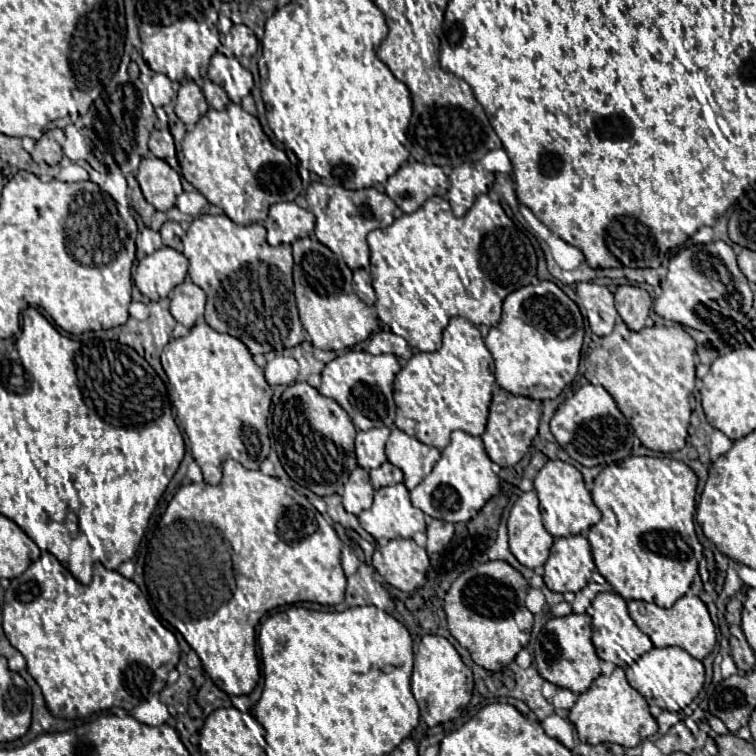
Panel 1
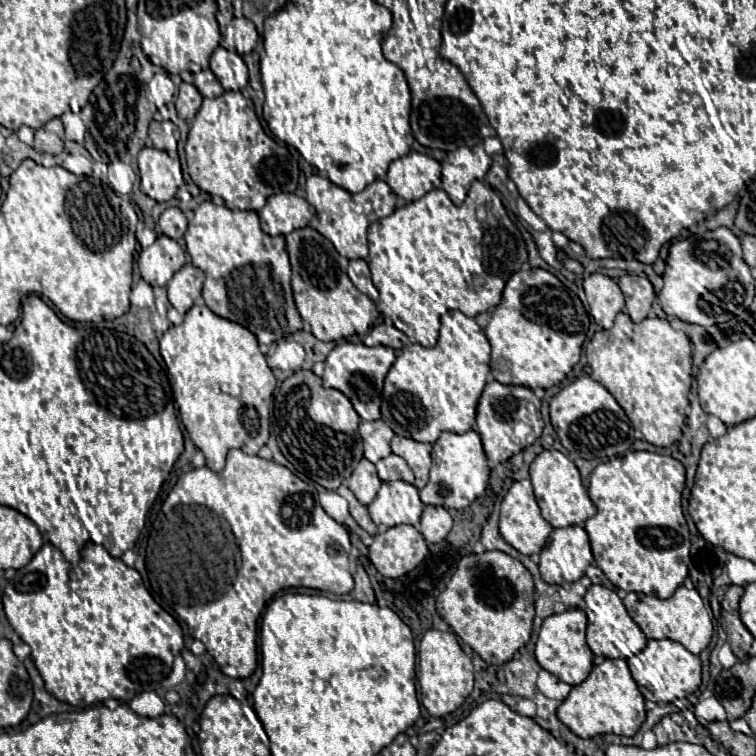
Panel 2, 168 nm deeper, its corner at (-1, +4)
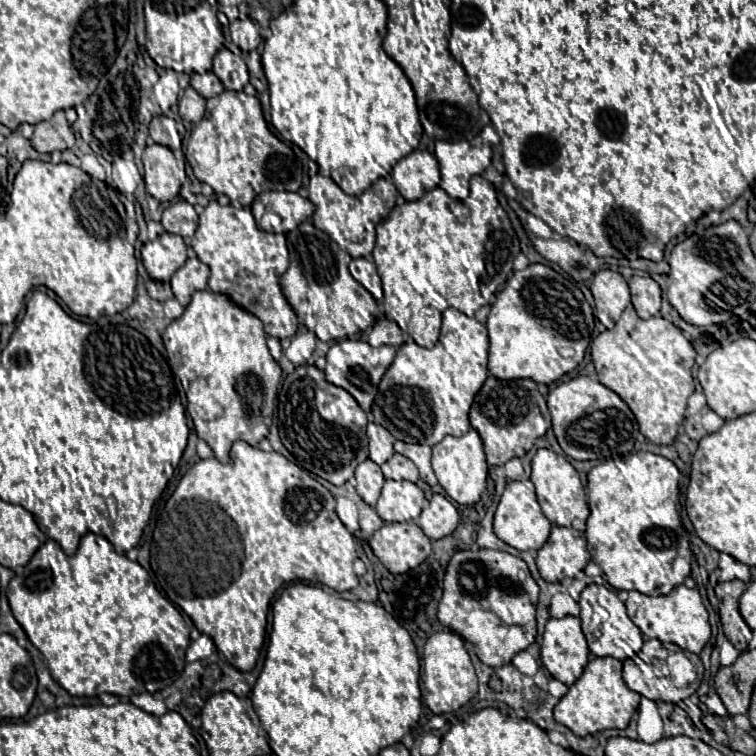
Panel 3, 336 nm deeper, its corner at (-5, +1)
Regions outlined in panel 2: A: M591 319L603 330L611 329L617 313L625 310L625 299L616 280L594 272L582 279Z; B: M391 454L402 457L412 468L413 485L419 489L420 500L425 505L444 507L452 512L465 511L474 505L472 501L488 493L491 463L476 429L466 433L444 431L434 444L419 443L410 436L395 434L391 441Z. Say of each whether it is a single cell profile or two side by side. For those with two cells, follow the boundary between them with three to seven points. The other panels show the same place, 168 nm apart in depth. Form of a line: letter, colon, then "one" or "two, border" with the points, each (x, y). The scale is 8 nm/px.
A: one
B: two, border (432, 444), (428, 480), (419, 490)

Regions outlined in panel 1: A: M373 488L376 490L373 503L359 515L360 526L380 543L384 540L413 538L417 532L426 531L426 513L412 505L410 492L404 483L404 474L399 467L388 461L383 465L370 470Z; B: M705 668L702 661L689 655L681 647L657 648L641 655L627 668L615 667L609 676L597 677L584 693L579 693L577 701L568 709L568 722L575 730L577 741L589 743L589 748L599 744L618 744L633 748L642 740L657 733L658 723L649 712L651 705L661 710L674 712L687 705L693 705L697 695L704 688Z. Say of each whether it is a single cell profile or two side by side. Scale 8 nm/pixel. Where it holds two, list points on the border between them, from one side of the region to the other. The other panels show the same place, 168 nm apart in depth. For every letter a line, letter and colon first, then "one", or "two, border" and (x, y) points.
A: two, border (403, 482), (396, 482), (375, 489)
B: two, border (624, 668), (626, 680), (650, 705)

